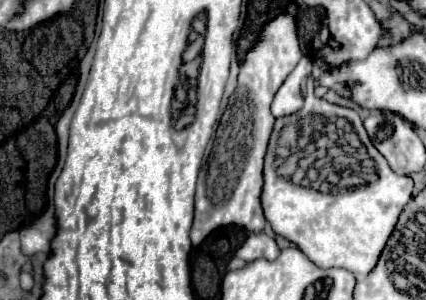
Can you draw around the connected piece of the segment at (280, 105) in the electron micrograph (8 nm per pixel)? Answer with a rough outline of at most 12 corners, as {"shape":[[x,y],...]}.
{"shape":[[305,55],[275,93],[271,113],[291,115],[303,107],[299,85],[311,73]]}

